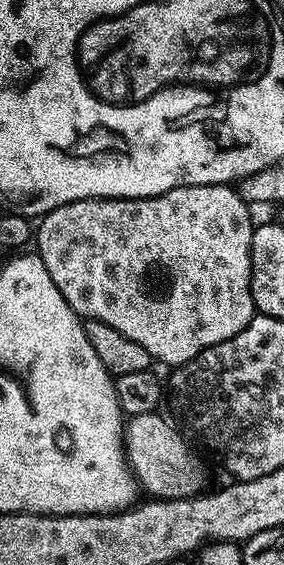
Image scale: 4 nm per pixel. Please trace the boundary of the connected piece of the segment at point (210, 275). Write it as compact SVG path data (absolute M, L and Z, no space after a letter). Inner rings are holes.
M231 185L222 186L179 186L165 194L153 198L87 198L81 202L71 202L65 206L54 208L39 219L38 229L34 234L34 246L42 264L46 264L46 272L50 272L50 280L58 284L58 292L66 296L70 308L74 308L81 319L97 318L102 324L110 324L110 328L118 328L122 336L130 336L130 340L142 344L146 352L157 363L165 362L168 368L184 366L194 360L206 348L214 344L222 344L222 340L230 340L230 336L238 336L246 324L254 316L252 305L252 232L254 223L248 214L249 203L240 197Z

